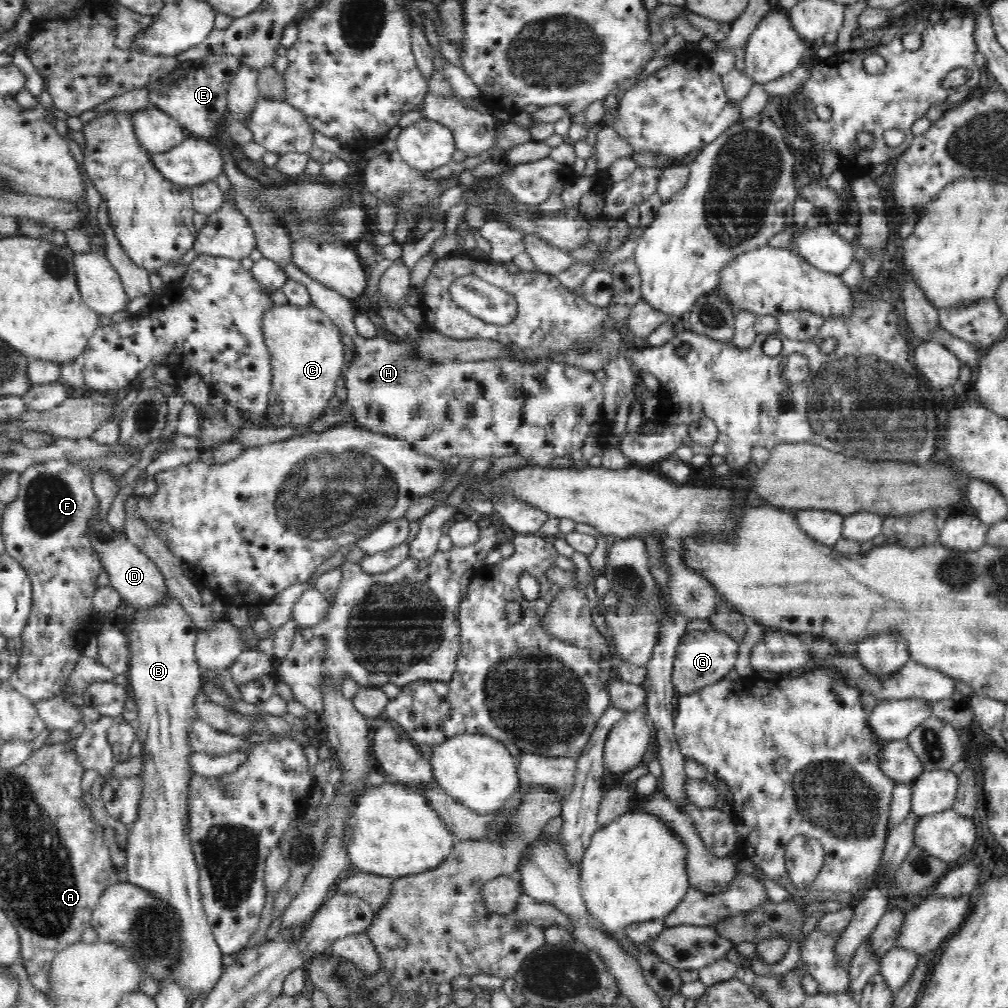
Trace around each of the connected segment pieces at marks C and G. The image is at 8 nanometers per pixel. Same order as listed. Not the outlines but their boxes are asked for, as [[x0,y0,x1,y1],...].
[[259,305,344,427],[672,631,740,693]]

